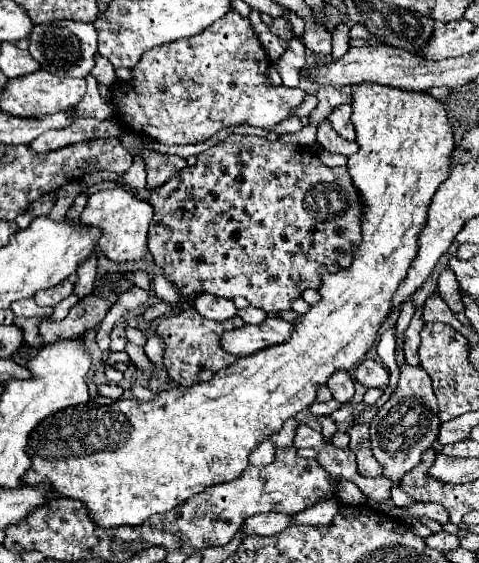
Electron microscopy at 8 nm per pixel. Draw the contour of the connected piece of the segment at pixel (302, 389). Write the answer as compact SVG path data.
M357 85L353 89L353 125L357 131L357 143L359 143L359 151L355 155L349 157L347 161L347 169L349 175L355 181L355 187L361 191L363 201L365 201L365 209L363 209L363 243L357 249L357 255L353 257L353 265L341 273L325 273L323 275L323 283L321 283L321 301L317 305L313 305L305 315L299 317L299 323L295 323L295 333L291 335L291 339L285 345L275 345L273 349L263 349L259 353L253 355L245 355L241 357L233 369L223 369L223 373L217 373L211 381L203 381L195 387L173 387L167 389L163 393L159 393L153 401L137 401L137 399L117 399L109 405L99 405L99 403L85 403L85 405L77 405L77 407L67 407L51 417L47 417L47 421L39 423L39 429L35 429L35 433L31 433L31 441L29 441L29 453L31 453L31 469L23 475L23 483L31 483L31 485L39 485L39 483L47 483L47 485L55 485L55 493L59 497L71 497L71 499L81 499L87 505L87 511L91 511L91 519L97 521L97 525L101 527L119 527L119 525L139 525L143 523L147 517L155 515L155 513L167 513L173 507L177 507L179 503L183 503L185 499L203 493L205 489L219 485L223 481L233 481L237 477L241 477L241 473L249 467L249 453L263 441L267 441L273 433L277 433L281 429L281 425L289 419L295 417L299 411L303 411L305 407L309 407L315 401L315 391L319 383L327 383L329 375L335 373L337 369L353 369L363 355L371 349L371 345L375 343L377 337L377 329L381 327L381 323L387 319L389 309L391 309L391 297L399 285L399 281L407 275L407 269L411 265L411 259L417 253L417 235L425 225L427 219L427 207L437 191L437 187L449 177L449 155L451 149L455 147L453 141L453 131L451 131L451 123L447 117L447 111L443 107L443 103L435 97L431 97L427 91L405 91L405 89L397 89L397 87L385 87L385 85Z

